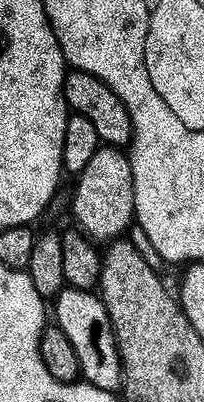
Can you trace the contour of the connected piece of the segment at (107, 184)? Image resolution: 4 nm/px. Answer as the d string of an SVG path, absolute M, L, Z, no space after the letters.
M102 145L94 153L90 162L86 163L80 174L76 177L76 187L71 194L70 215L73 215L78 223L77 228L91 240L98 243L106 243L119 238L128 225L131 226L135 216L133 207L133 169L130 167L127 154L117 146Z

